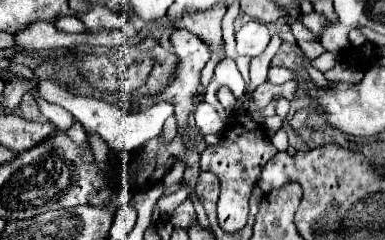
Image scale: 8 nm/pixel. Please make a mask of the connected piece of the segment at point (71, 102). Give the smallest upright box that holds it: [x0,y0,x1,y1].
[38,80,173,154]

